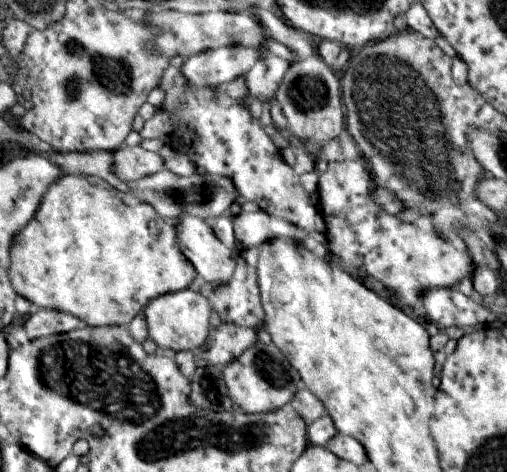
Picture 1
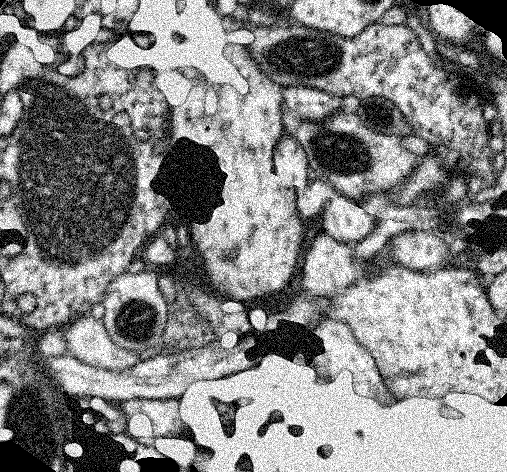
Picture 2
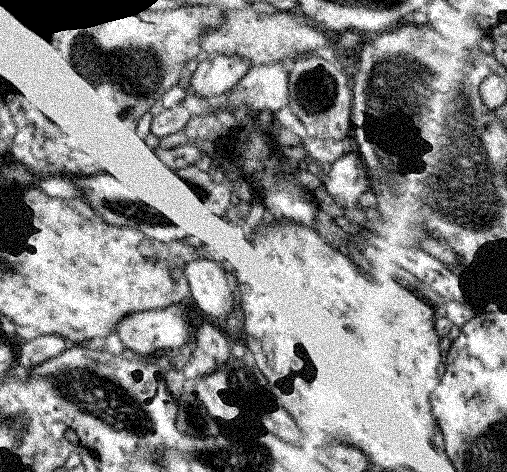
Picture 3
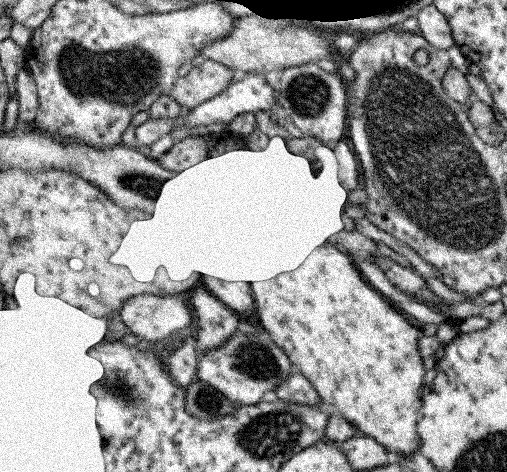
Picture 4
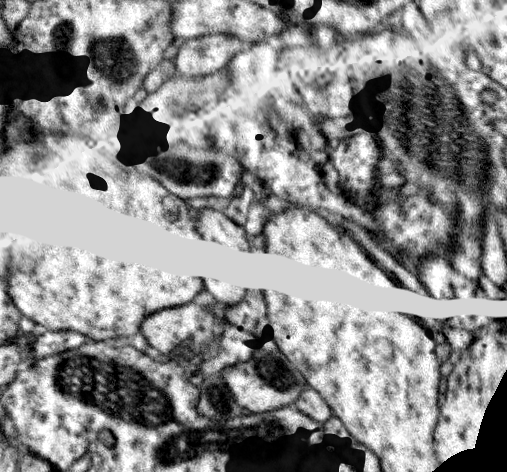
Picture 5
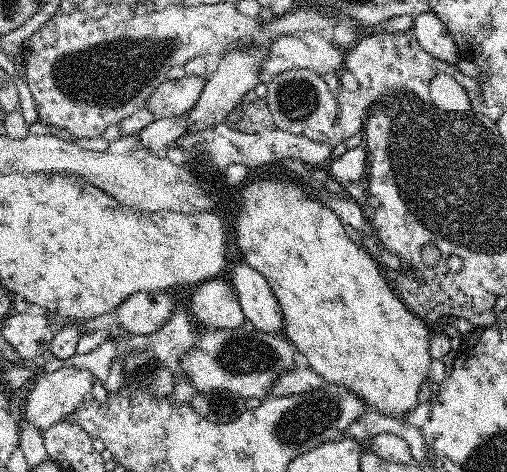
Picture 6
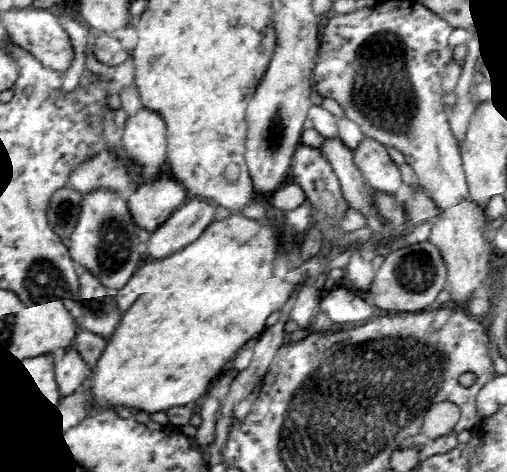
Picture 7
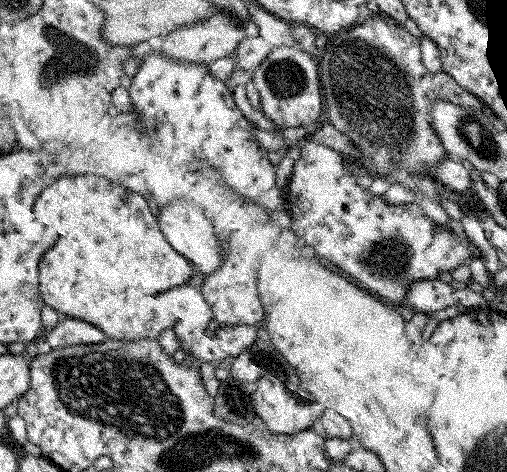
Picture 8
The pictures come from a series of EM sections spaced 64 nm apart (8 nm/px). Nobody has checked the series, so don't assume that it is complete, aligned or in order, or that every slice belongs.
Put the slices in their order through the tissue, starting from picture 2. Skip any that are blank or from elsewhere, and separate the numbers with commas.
2, 6, 7, 4, 3, 5, 1, 8

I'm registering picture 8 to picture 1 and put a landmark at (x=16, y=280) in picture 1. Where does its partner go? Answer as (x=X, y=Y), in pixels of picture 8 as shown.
(x=41, y=295)

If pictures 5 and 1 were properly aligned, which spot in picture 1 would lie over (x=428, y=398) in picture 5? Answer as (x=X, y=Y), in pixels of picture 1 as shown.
(x=421, y=383)

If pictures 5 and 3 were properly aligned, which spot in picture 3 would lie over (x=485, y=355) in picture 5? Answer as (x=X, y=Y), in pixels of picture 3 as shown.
(x=488, y=328)

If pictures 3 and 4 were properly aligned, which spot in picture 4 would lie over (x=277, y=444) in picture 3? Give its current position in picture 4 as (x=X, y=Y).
(x=298, y=415)

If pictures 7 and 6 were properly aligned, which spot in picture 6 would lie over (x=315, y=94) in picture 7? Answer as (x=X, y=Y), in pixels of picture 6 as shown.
(x=102, y=144)

